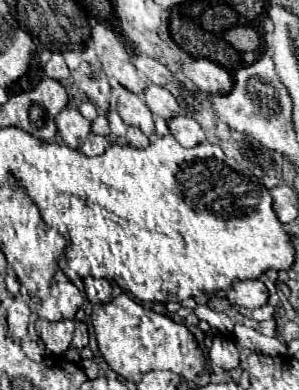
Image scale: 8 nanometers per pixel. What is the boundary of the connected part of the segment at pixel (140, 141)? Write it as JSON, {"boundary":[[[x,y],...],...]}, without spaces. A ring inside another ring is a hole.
{"boundary":[[[127,128],[127,142],[131,144],[131,146],[135,146],[135,148],[145,148],[145,146],[149,146],[149,136],[145,136],[139,128]]]}

